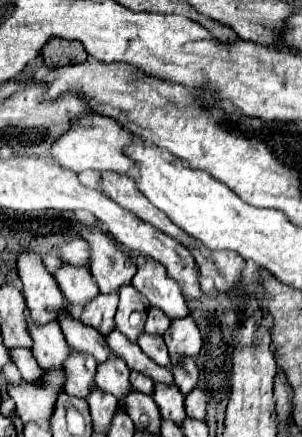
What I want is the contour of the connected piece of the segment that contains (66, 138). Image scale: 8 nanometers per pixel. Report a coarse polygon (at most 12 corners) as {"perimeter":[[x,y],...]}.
{"perimeter":[[102,115],[80,117],[50,157],[74,173],[130,173],[136,141]]}

